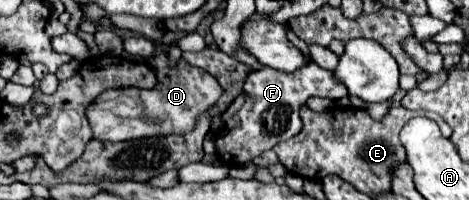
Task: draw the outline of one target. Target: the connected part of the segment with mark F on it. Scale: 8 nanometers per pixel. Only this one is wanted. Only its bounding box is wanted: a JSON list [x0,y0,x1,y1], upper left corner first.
[216,65,346,167]

